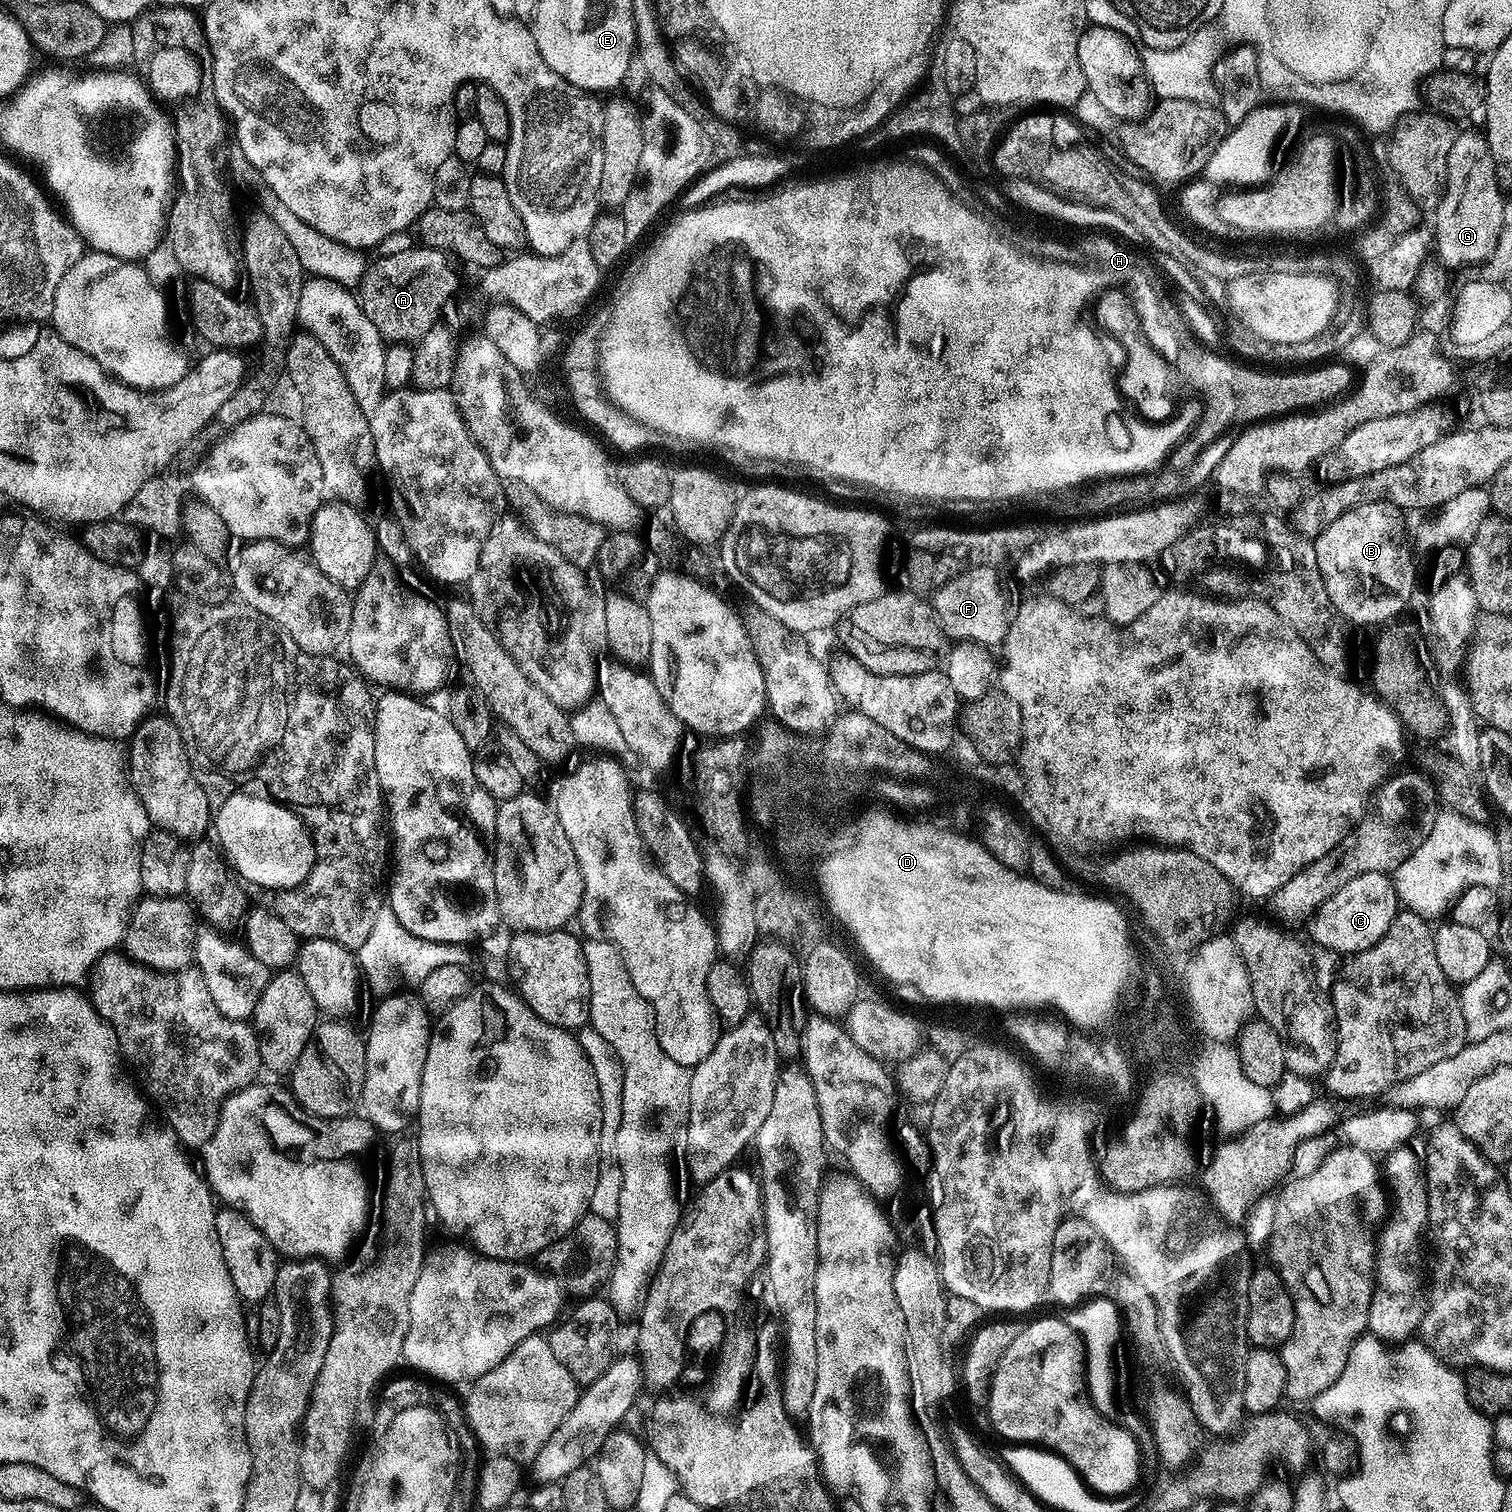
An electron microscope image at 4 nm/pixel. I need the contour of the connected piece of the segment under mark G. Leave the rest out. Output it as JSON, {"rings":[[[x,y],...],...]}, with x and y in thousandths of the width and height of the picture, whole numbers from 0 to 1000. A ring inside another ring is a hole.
{"rings":[[[964,87],[962,91],[962,97],[959,97],[959,104],[958,105],[958,112],[955,118],[955,128],[952,129],[952,134],[948,138],[950,142],[950,159],[948,156],[948,167],[953,175],[958,179],[962,177],[970,178],[972,175],[979,175],[984,171],[984,169],[991,163],[992,153],[995,151],[995,130],[992,128],[992,122],[989,120],[991,109],[987,103],[987,100],[984,96],[984,91],[981,87],[976,87]]]}

